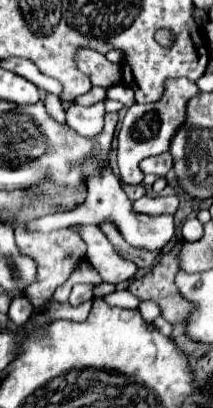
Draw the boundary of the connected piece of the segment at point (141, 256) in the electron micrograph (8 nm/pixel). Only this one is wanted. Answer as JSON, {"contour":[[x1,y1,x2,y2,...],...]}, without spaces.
{"contour":[[102,226,102,230,106,232,106,236,110,238,110,242,114,244,114,248,124,256,124,258,128,258,128,260,132,260,138,268,150,268,152,266,152,262,154,262,154,258,158,256,158,252,146,252,146,250,134,250,134,248,130,248,124,240,122,240,122,236,118,234,118,230,114,230,114,226]]}

